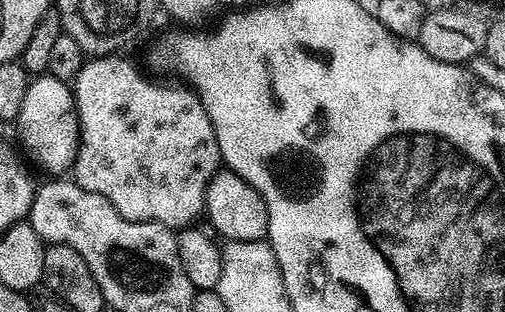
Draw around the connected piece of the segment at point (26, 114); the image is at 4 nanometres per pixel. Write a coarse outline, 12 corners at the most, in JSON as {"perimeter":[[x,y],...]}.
{"perimeter":[[33,78],[16,122],[25,156],[66,175],[78,149],[74,94]]}

